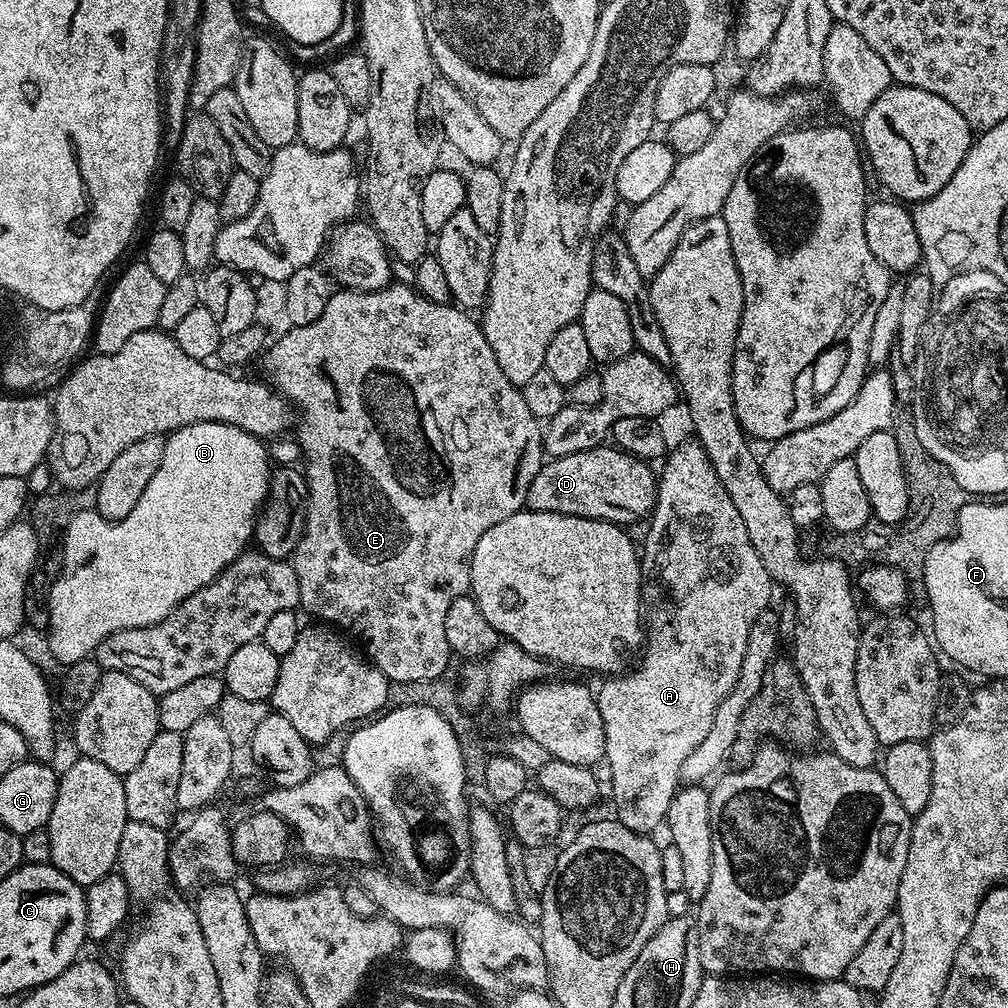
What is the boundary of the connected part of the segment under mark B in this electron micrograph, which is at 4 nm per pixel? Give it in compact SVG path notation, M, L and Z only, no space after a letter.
M198 422L171 433L164 441L162 466L126 518L107 520L89 510L79 512L64 529L60 575L46 593L49 654L60 666L87 660L110 634L162 622L190 594L214 582L249 547L257 515L268 499L269 479L265 441L238 426Z

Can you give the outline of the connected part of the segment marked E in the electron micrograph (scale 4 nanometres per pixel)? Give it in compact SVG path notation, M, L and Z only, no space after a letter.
M399 282L373 292L336 290L317 321L277 335L262 356L267 383L298 413L294 439L301 446L304 465L308 463L302 468L308 483L304 533L290 557L294 574L298 574L300 608L317 616L320 619L317 621L335 626L341 633L349 632L344 634L353 641L360 640L363 655L389 681L422 682L443 677L449 671L448 659L453 659L454 654L450 642L446 642L446 613L454 601L472 587L474 546L478 546L478 538L482 538L490 526L506 522L506 518L527 505L530 482L534 482L534 474L546 463L541 421L530 414L523 391L502 374L502 366L498 366L498 358L494 358L494 350L490 350L490 342L486 342L483 327L468 316L471 315L459 306L435 304L421 296L415 287L408 285L407 288Z

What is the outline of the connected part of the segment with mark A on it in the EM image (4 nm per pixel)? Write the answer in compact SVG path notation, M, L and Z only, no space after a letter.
M689 438L671 449L663 461L658 472L658 483L656 485L656 507L653 508L650 523L647 525L648 533L642 540L642 572L645 577L657 580L662 587L668 591L668 596L672 601L664 604L661 608L656 608L652 612L652 617L646 620L646 639L642 645L644 657L640 660L640 665L631 672L625 671L623 674L613 675L596 692L598 702L598 714L602 714L602 726L606 730L606 750L604 760L608 764L608 772L612 775L612 792L616 795L615 819L625 824L630 830L645 834L655 833L655 828L665 823L670 810L670 802L675 798L682 781L682 762L694 754L694 750L702 743L702 738L710 734L710 726L714 726L714 714L718 714L718 706L722 698L734 690L734 682L738 682L738 670L742 670L742 658L746 658L746 638L750 638L750 626L754 626L754 618L758 614L769 611L772 600L772 588L774 581L762 566L762 558L758 558L758 550L750 542L750 534L746 534L746 525L742 522L742 514L738 514L738 509L734 507L734 502L730 502L730 494L726 494L726 486L718 480L718 474L714 472L714 466L702 448L699 441Z

